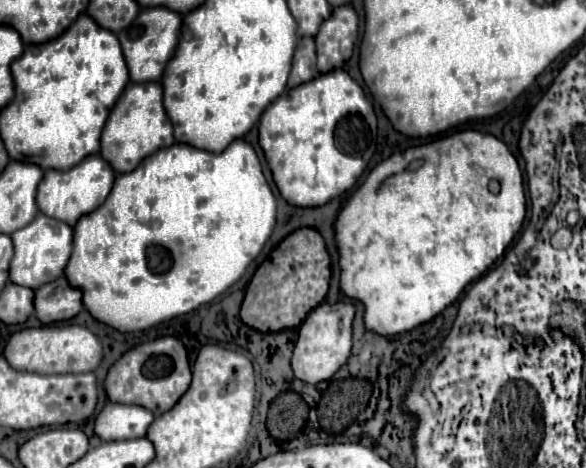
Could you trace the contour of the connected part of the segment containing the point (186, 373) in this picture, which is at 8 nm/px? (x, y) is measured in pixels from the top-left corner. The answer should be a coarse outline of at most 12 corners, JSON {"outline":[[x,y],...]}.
{"outline":[[183,343],[127,351],[105,377],[111,403],[169,411],[189,389]]}

